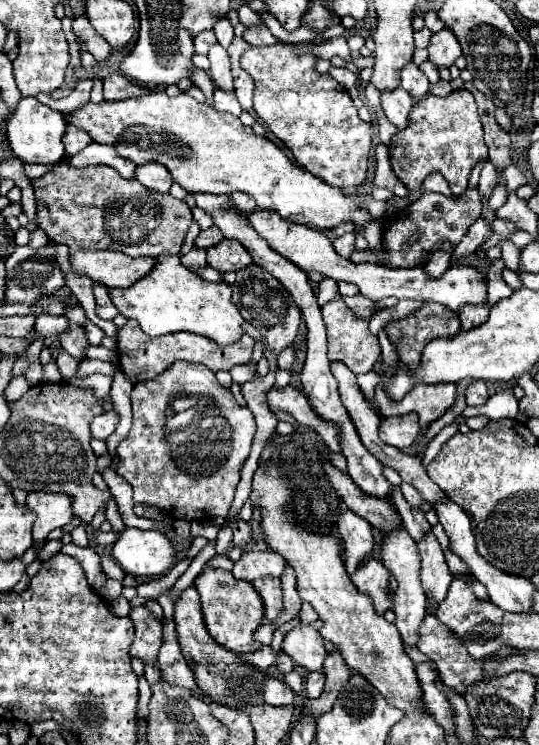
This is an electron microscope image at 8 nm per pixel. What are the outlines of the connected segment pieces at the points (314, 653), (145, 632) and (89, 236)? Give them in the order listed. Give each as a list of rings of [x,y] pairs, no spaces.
[[[316,623],[294,625],[284,635],[282,651],[286,651],[304,669],[322,671],[322,663],[326,659],[326,649],[324,649],[324,639],[320,637]]]
[[[144,605],[132,607],[128,617],[132,619],[136,631],[136,637],[130,645],[130,657],[156,665],[158,651],[162,647],[162,623]]]
[[[66,157],[54,165],[52,171],[44,173],[38,179],[32,179],[34,195],[36,195],[36,225],[50,237],[54,243],[66,245],[70,251],[74,249],[100,249],[100,251],[120,251],[130,257],[146,257],[146,255],[164,255],[164,253],[180,253],[184,237],[194,221],[192,209],[174,199],[170,193],[162,195],[138,185],[134,179],[124,179],[116,169],[108,165],[94,167],[70,167]]]

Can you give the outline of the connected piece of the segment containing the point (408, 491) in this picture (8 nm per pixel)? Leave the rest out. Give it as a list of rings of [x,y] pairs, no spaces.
[[[402,483],[400,485],[400,489],[402,489],[402,495],[406,497],[406,503],[408,505],[414,505],[414,509],[422,509],[422,497],[418,497],[418,491],[412,487],[412,485],[408,485],[408,483]]]

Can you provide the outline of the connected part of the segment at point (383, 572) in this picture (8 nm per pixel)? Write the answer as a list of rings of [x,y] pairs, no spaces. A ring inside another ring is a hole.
[[[366,559],[352,575],[352,583],[356,583],[358,589],[364,589],[364,593],[372,597],[378,615],[392,609],[392,595],[386,591],[388,577],[390,571],[380,561],[372,559]]]

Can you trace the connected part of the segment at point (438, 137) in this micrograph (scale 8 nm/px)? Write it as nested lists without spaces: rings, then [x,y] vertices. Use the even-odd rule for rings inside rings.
[[[458,89],[448,97],[426,95],[416,101],[410,111],[410,125],[390,139],[388,153],[392,171],[408,191],[418,191],[430,173],[440,173],[448,181],[452,195],[462,195],[468,187],[468,177],[474,165],[488,157],[474,95],[466,89]],[[422,113],[428,115],[422,119]]]

